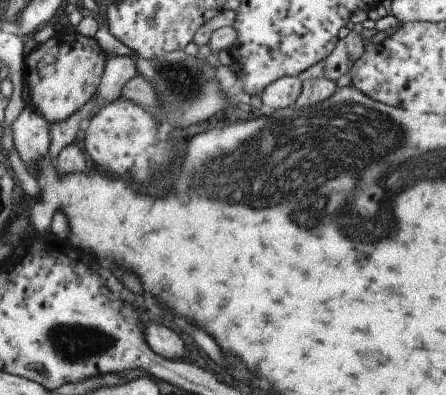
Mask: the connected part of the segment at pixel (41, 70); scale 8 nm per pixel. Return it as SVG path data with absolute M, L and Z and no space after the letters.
M68 32L68 33L58 33L45 42L41 44L37 44L27 56L23 58L23 67L22 67L22 79L23 82L26 83L28 86L28 91L30 95L30 101L28 106L32 106L46 121L46 123L58 123L59 121L64 121L69 115L72 115L78 108L82 107L84 103L86 103L92 95L97 91L99 83L100 83L100 76L102 70L104 69L105 64L105 53L100 49L98 43L94 38L89 38L83 35L80 35L78 32Z

